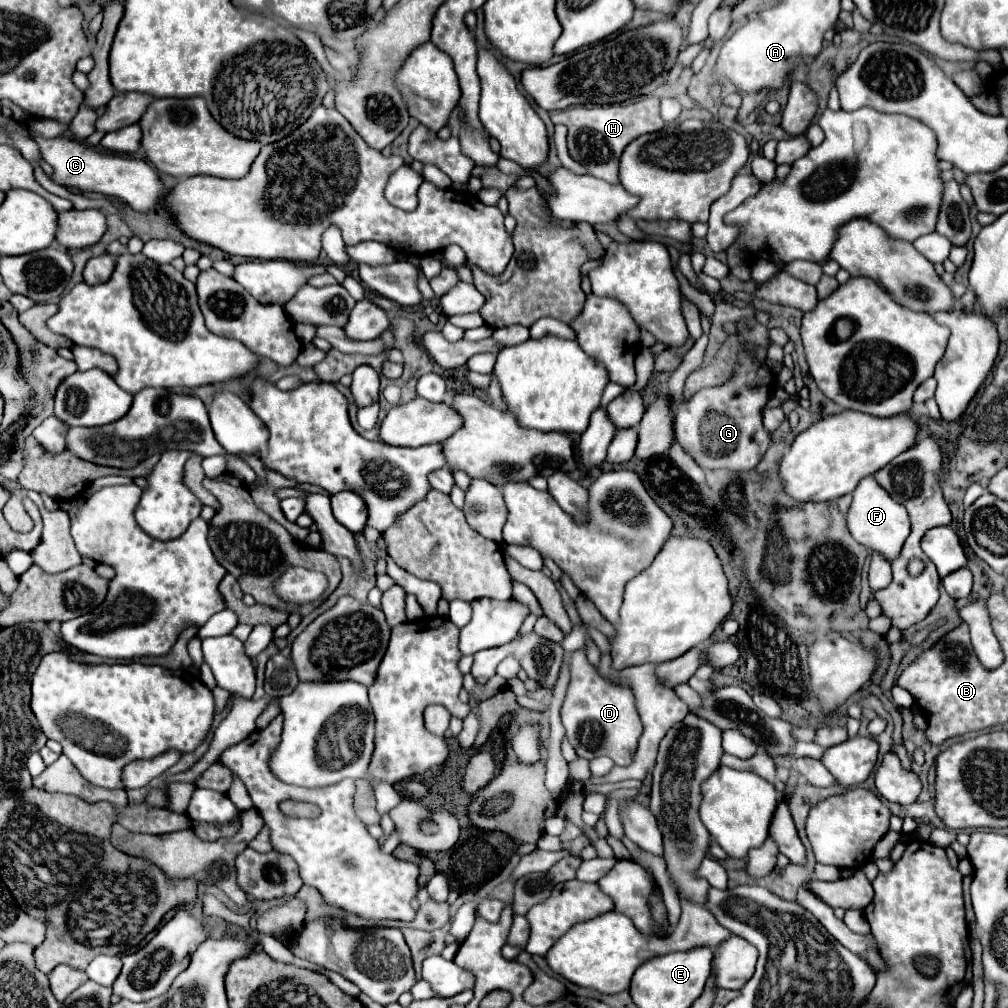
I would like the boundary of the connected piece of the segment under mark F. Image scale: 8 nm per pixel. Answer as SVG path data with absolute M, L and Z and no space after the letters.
M874 476L862 478L856 490L852 492L852 504L846 514L846 526L854 540L858 540L870 550L882 552L888 560L900 554L904 540L910 534L910 520L906 508L902 504L896 504L896 500L892 500L892 496L888 496L888 492L884 492L884 488L876 484Z

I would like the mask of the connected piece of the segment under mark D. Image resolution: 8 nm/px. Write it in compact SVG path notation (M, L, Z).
M584 650L570 654L570 684L566 690L564 704L560 708L562 726L566 738L580 758L592 760L598 756L608 756L618 766L628 766L632 762L632 752L636 750L638 738L642 734L642 722L634 706L634 694L628 686L610 684L602 678L596 668L586 660Z

